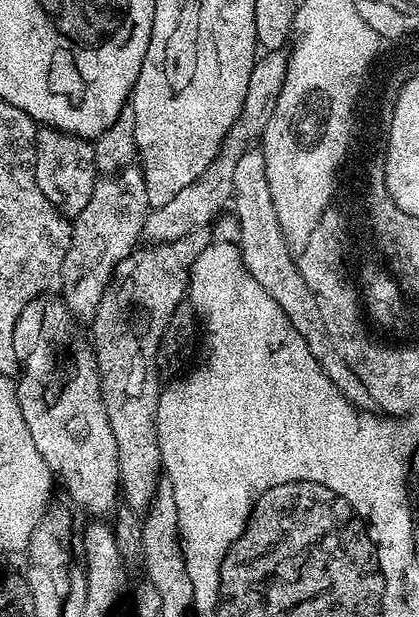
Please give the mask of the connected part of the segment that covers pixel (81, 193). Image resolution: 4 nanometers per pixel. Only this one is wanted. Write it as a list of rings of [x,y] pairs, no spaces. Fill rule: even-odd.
[[[41,127],[36,133],[34,178],[38,182],[38,190],[46,194],[50,206],[54,206],[65,218],[75,218],[90,201],[98,181],[92,144],[57,128]]]

